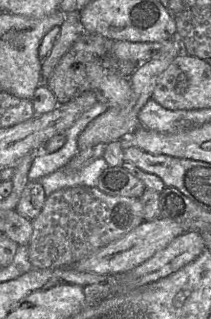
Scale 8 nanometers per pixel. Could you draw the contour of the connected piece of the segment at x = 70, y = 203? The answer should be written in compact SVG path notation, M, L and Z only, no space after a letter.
M74 186L60 189L46 198L41 213L32 220L29 258L33 268L70 267L143 223L140 198L110 196L98 187Z

